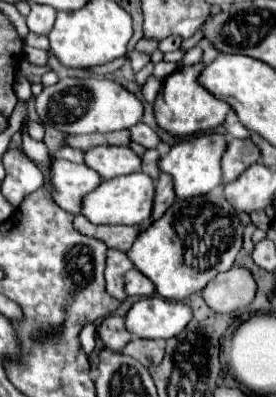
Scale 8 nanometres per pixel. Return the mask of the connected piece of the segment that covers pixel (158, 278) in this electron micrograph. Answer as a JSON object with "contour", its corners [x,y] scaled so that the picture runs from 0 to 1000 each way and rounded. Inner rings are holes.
{"contour":[[[775,479],[746,494],[703,494],[688,504],[638,504],[580,554],[565,554],[551,569],[536,569],[522,584],[500,589],[493,610],[478,615],[464,635],[464,650],[522,695],[536,695],[558,710],[565,736],[587,751],[674,756],[688,741],[725,736],[783,690],[826,685],[848,670],[855,645],[877,630],[877,579],[884,569],[855,529],[841,524],[841,514],[812,499],[797,479]]]}

